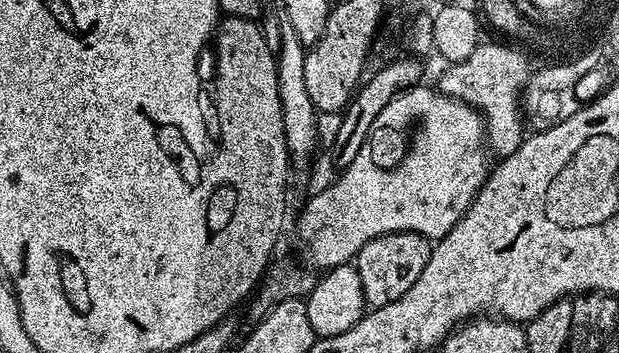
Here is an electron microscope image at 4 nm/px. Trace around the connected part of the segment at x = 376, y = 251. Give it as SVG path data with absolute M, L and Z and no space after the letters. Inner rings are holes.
M386 232L383 236L374 236L357 257L364 301L371 308L380 308L401 298L401 294L417 282L421 270L425 270L432 247L432 241L417 232Z

